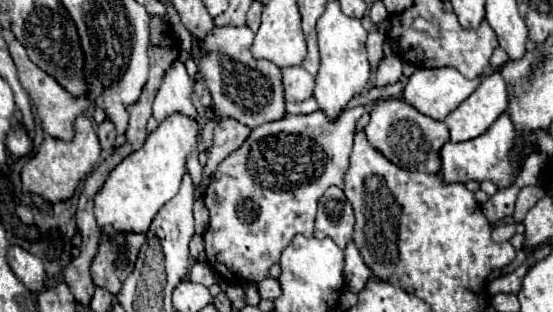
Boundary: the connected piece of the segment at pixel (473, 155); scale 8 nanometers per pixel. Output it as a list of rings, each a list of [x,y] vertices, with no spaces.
[[[507,113],[499,115],[499,119],[479,137],[463,141],[463,143],[445,143],[441,147],[441,175],[447,183],[467,183],[467,181],[493,181],[499,189],[515,183],[515,169],[511,161],[511,149],[515,145],[515,125]]]

